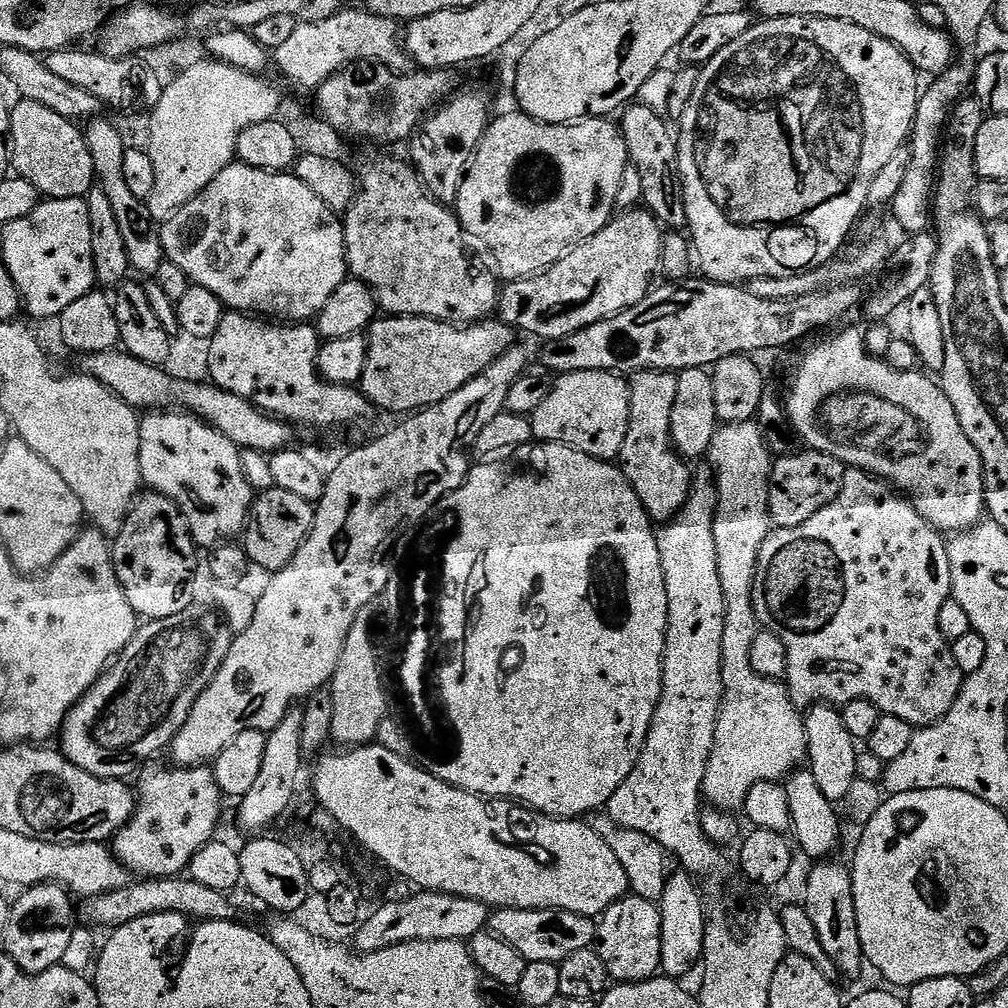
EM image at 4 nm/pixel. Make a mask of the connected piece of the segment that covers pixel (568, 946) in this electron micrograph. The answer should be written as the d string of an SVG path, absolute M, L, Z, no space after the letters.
M497 908L488 917L488 928L502 942L510 942L528 963L548 962L560 965L564 959L579 951L591 949L598 940L598 924L591 916L574 914L570 910L522 910Z

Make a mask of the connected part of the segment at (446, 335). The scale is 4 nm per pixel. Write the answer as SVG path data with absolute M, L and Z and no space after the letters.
M389 315L384 319L388 320L377 319L367 329L368 357L359 387L377 409L385 408L388 412L404 412L400 414L412 414L450 398L454 390L462 390L466 382L482 374L482 370L486 370L498 357L509 352L518 339L513 328L509 324L504 324L499 318L489 318L478 324L463 326L449 324L443 320L432 320L428 316Z

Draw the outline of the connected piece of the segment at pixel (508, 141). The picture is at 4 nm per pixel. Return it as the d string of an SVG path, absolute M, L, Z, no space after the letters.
M513 110L505 116L500 116L491 121L484 137L480 139L480 149L472 157L472 163L468 166L468 172L464 176L462 186L456 195L454 211L460 219L460 224L470 234L482 238L486 242L489 253L494 261L494 267L501 281L523 280L526 276L535 276L537 272L545 272L554 262L566 258L566 254L578 247L586 238L598 234L613 219L617 211L616 199L618 198L618 186L622 186L622 174L630 167L628 158L628 147L624 141L624 135L620 133L619 127L611 119L593 118L581 120L574 124L547 124L541 120L530 118L525 112Z

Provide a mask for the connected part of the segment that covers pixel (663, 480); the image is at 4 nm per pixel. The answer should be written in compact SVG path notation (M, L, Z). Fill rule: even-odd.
M634 372L628 380L630 422L626 442L622 442L618 467L656 522L667 522L680 513L688 501L694 479L689 461L672 444L674 398L678 395L676 377L674 372Z

